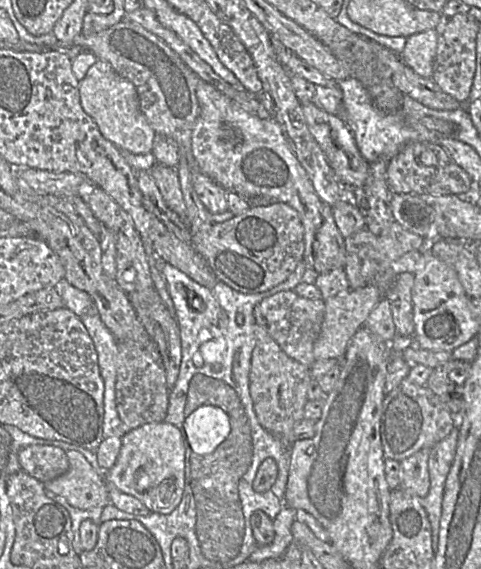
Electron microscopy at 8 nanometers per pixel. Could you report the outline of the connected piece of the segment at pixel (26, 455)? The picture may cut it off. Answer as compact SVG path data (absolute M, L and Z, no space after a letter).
M28 445L21 448L17 456L21 469L43 483L69 468L66 452L52 445Z

